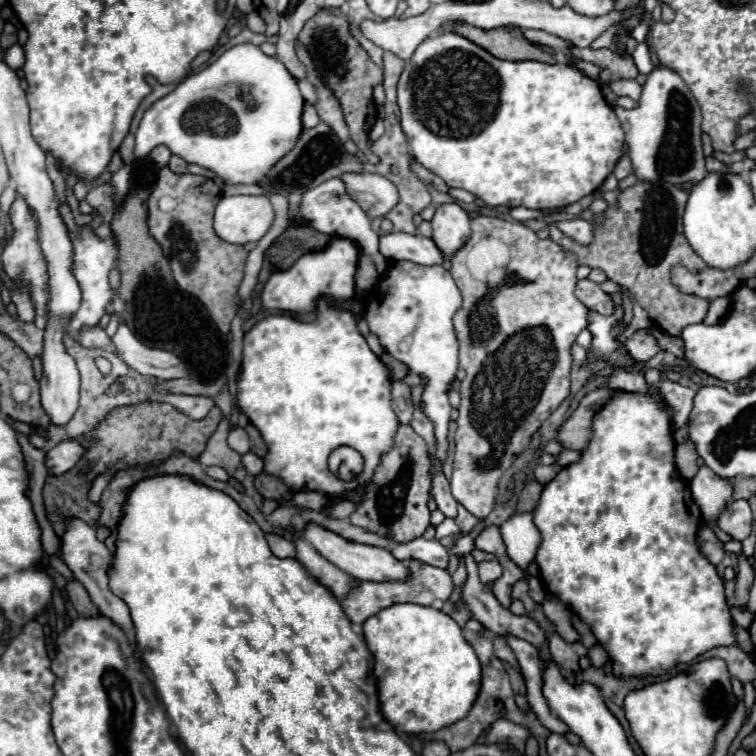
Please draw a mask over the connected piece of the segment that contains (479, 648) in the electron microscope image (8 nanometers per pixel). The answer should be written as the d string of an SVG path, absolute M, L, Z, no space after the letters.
M477 634L477 638L473 640L473 644L471 644L471 646L475 648L475 652L477 652L477 656L479 656L481 664L487 664L487 662L489 662L489 658L493 656L493 644L491 644L489 640L481 638L481 634Z

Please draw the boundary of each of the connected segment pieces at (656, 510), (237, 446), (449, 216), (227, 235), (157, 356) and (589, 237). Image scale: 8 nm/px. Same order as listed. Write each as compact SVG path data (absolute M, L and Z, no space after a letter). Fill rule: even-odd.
M649 386L647 394L641 392L617 392L615 398L609 398L603 404L603 410L595 414L593 418L593 436L587 444L587 450L581 452L581 458L565 468L559 470L559 474L543 486L543 492L539 496L539 502L533 510L533 522L537 530L541 532L541 544L535 554L535 562L539 566L541 578L545 582L545 588L549 594L553 594L561 604L571 608L585 624L591 626L593 636L597 642L605 648L609 654L609 660L613 662L613 674L621 678L637 676L661 676L675 668L677 664L687 664L695 660L697 656L705 654L707 650L713 650L717 646L737 646L735 638L735 622L731 618L731 610L725 600L725 586L723 580L717 574L717 568L699 552L697 542L697 530L701 526L701 510L691 498L691 490L687 480L677 476L675 466L675 442L673 442L673 410L667 406L667 402L661 398L657 386Z
M233 428L233 430L229 430L227 444L229 444L229 448L233 448L233 450L239 452L239 454L249 452L249 436L247 436L247 432L245 432L243 428Z
M455 202L441 204L431 220L431 226L433 242L437 244L445 258L451 258L451 254L455 254L455 250L459 250L463 242L467 242L467 238L471 236L469 216Z
M223 196L215 210L215 232L231 244L261 240L275 218L267 196Z
M121 322L115 336L111 338L115 352L123 362L143 376L153 376L159 380L173 380L189 376L189 368L181 358L171 352L149 348L135 338L135 334Z
M573 218L573 220L565 220L565 222L555 222L555 226L569 238L573 238L575 242L587 246L593 242L593 226L583 220L583 218Z

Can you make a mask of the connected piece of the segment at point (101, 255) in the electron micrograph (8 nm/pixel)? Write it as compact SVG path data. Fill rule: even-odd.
M83 228L83 234L81 238L77 238L73 234L73 246L75 246L75 264L73 264L73 274L81 286L81 292L83 292L83 302L81 302L81 308L79 312L73 316L73 320L69 322L67 326L67 332L77 338L79 330L83 326L95 326L101 316L105 314L105 308L113 296L113 290L109 286L109 280L107 280L107 274L113 266L117 266L117 246L115 246L115 240L109 238L109 240L99 240L95 236L95 232L91 228Z

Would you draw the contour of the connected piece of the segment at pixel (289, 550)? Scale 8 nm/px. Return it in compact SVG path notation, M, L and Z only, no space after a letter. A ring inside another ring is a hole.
M267 534L267 544L277 558L295 558L295 544L291 540L275 534Z

